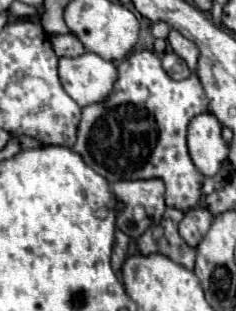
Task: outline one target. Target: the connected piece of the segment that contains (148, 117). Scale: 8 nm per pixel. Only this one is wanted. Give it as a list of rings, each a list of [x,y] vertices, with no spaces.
[[[133,51],[127,59],[119,63],[119,79],[115,81],[113,93],[101,103],[83,107],[79,135],[77,135],[77,143],[73,145],[73,151],[81,153],[85,163],[89,163],[89,167],[93,167],[109,183],[121,179],[153,179],[153,177],[163,179],[167,185],[167,193],[165,193],[167,207],[189,211],[199,203],[203,195],[201,187],[205,177],[195,169],[187,153],[185,135],[189,121],[205,111],[207,111],[207,97],[195,73],[189,79],[175,81],[163,71],[161,57],[155,51]]]

